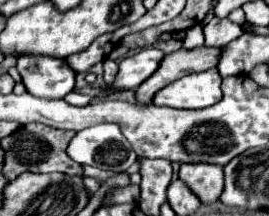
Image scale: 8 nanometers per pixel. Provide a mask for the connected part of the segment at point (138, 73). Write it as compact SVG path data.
M142 49L134 53L132 57L126 57L120 61L120 71L116 79L112 81L112 89L136 89L140 83L144 83L162 61L162 51L158 49Z

